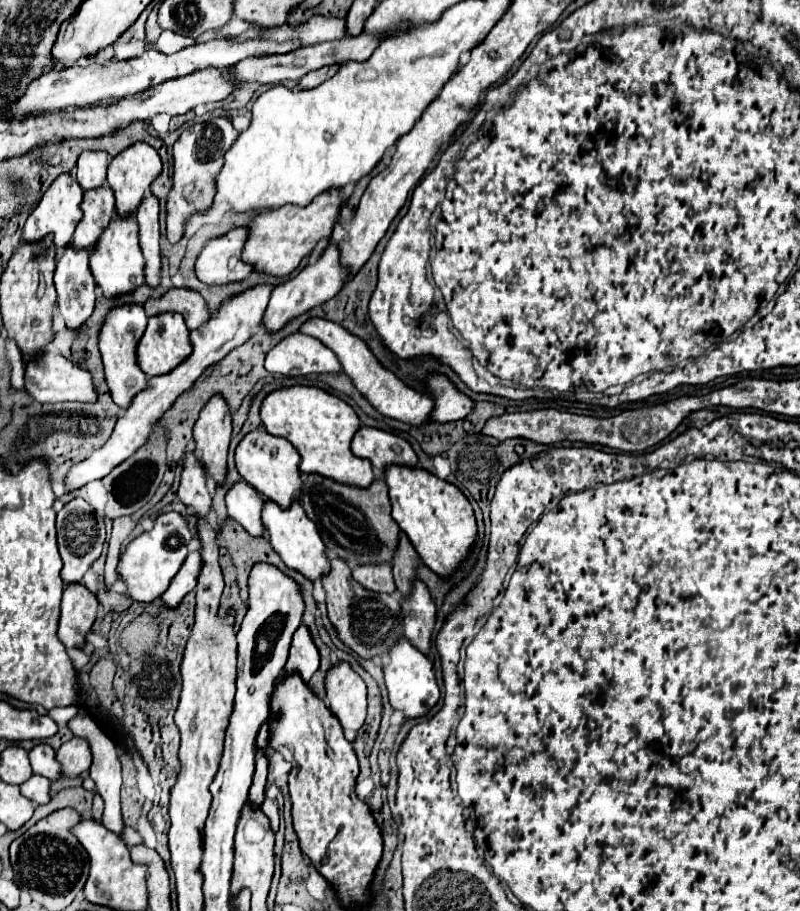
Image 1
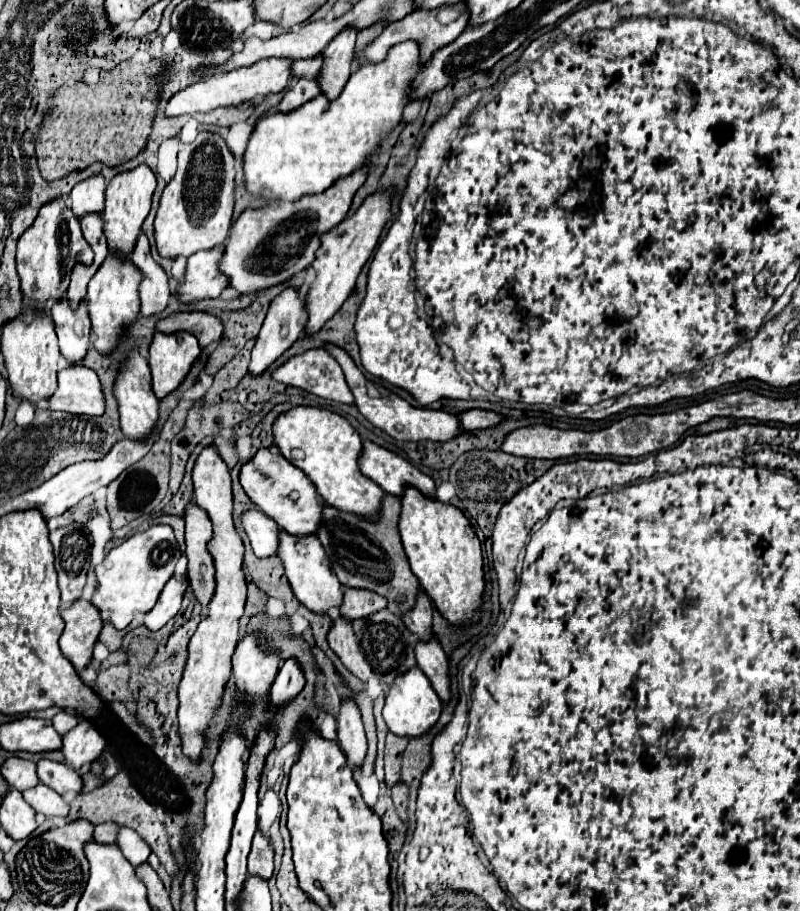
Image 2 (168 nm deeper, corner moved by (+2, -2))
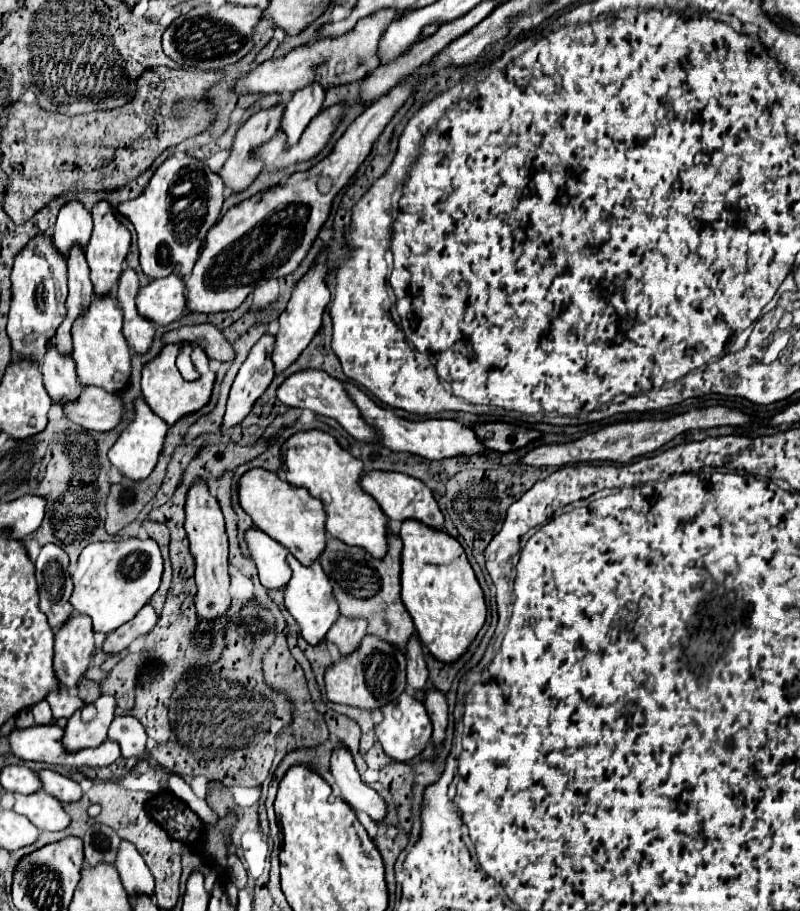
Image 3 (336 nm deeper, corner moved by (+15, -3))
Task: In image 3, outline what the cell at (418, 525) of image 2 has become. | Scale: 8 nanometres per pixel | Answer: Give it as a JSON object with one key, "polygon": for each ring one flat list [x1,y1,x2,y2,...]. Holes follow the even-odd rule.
{"polygon":[[404,522,400,526,402,550,402,602,414,622,418,640,428,648,428,652,442,664,454,664,472,644,476,634,486,622,486,602,484,592,474,576,474,570,460,546,460,542,446,532,432,530,420,522]]}

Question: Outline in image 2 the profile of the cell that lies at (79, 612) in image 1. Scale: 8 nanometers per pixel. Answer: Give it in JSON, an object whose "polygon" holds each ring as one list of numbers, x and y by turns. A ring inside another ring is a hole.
{"polygon":[[77,599,73,605,61,609,61,617,65,621,65,631,59,639,61,653,81,671,91,661,93,645,103,627,99,609,91,601]]}

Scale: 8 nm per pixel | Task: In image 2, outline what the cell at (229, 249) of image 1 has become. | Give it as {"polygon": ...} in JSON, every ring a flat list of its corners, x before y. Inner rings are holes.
{"polygon":[[217,245,217,249,197,251,187,259,185,283,177,289,179,299,183,303,191,303,207,297,219,297,219,293,227,287,229,279,219,269,223,251,225,247]]}

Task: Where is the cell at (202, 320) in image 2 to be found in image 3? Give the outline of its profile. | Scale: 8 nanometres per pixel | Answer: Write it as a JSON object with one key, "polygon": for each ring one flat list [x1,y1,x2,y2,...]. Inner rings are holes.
{"polygon":[[198,324,198,326,182,326,164,334,164,342,168,344,200,344,208,358,218,362,232,362,234,348,226,340,220,328,214,324]]}

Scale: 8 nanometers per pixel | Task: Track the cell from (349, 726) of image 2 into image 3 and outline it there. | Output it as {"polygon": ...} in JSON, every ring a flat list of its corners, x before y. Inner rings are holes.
{"polygon":[[348,748,334,750,332,760,330,760,330,772,342,790,344,802,348,802,354,812,368,814,374,824,384,822,384,818,388,814,386,802,382,800,382,796,376,790,372,790,370,786,366,786,360,780,360,774,354,766,354,760,352,760,352,754,348,752]]}

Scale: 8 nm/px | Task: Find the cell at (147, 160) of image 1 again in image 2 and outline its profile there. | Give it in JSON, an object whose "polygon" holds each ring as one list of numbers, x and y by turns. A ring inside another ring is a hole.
{"polygon":[[139,165,131,171,121,171,109,181,109,185,105,189,105,211,103,211,109,249,113,249,121,255,129,255,133,251,141,225,151,209,151,197,153,197,155,187,157,187,155,173,147,165]]}

